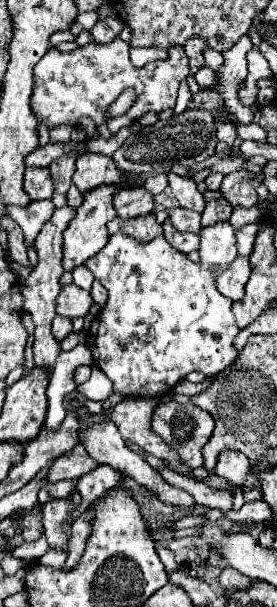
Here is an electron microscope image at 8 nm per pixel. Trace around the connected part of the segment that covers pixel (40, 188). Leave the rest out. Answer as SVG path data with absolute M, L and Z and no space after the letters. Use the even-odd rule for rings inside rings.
M27 168L25 170L25 192L31 200L45 200L53 196L53 180L49 168Z

